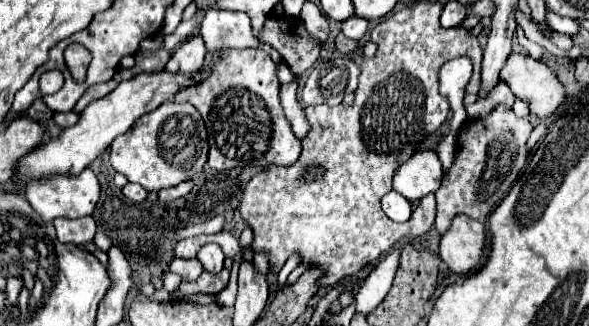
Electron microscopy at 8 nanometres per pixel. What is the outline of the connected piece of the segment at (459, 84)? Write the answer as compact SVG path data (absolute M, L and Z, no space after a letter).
M469 57L445 61L439 69L439 93L443 93L443 97L449 99L453 131L457 131L467 119L463 97L465 97L465 87L469 79L471 79L471 59Z

